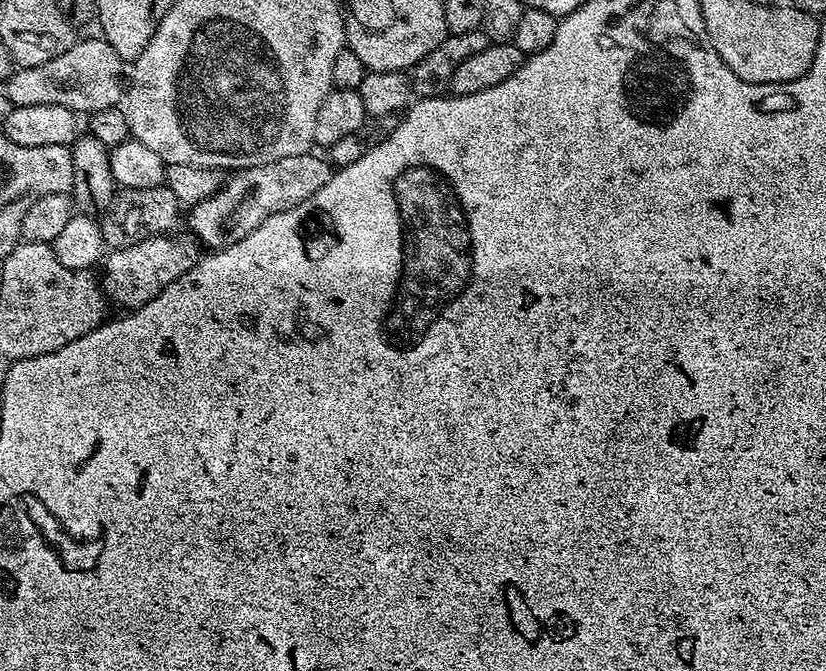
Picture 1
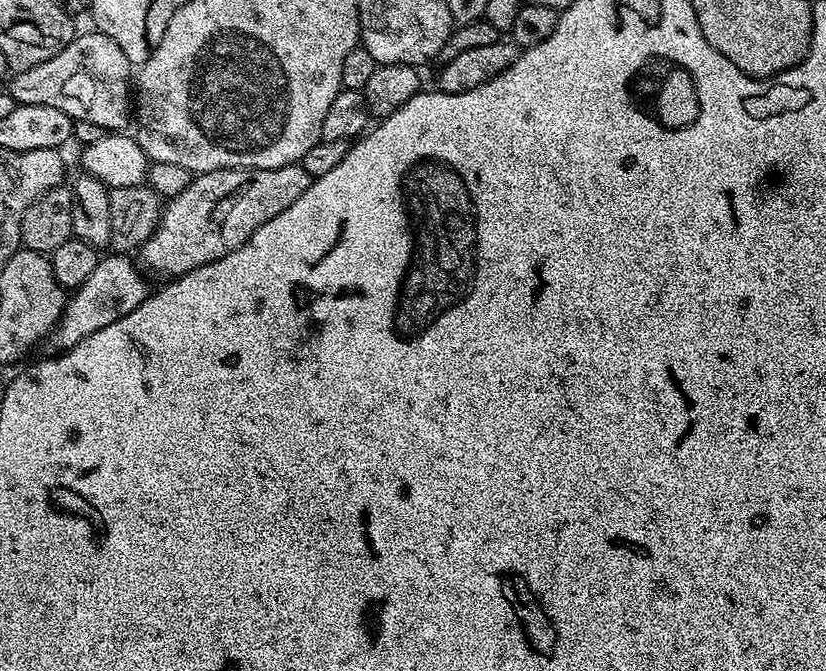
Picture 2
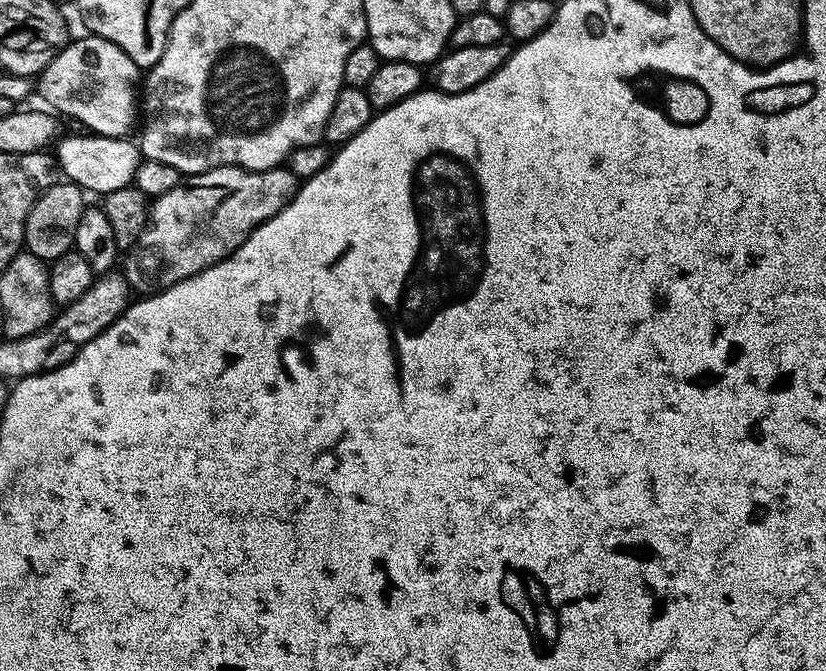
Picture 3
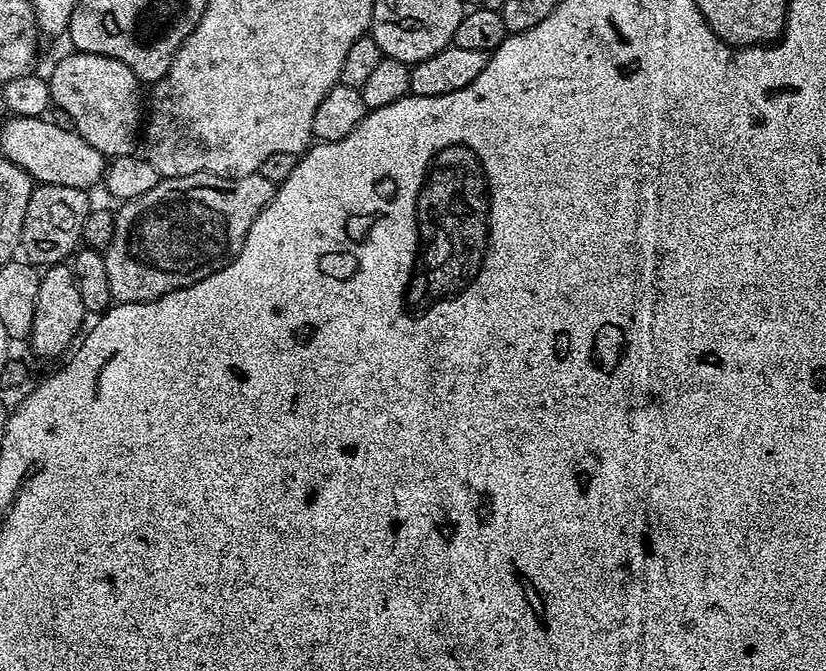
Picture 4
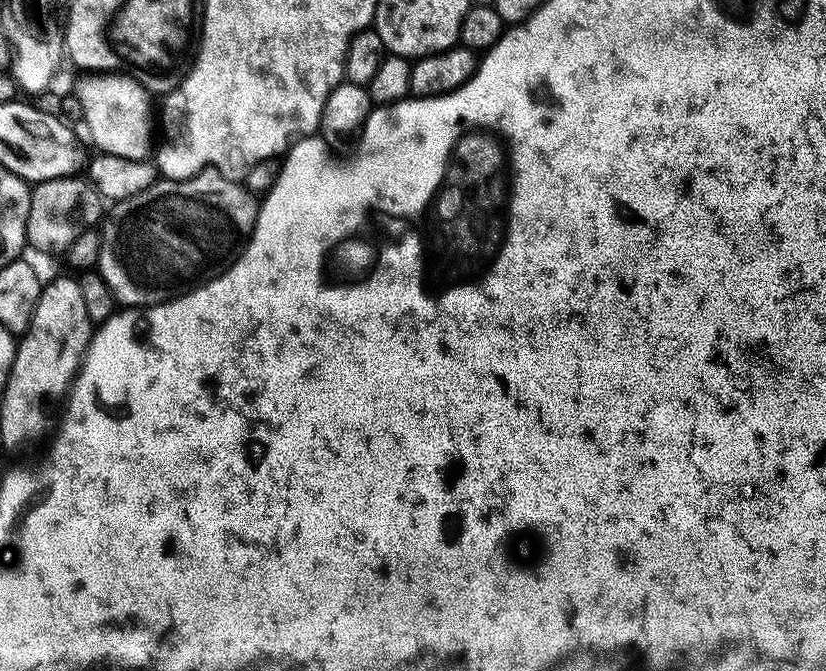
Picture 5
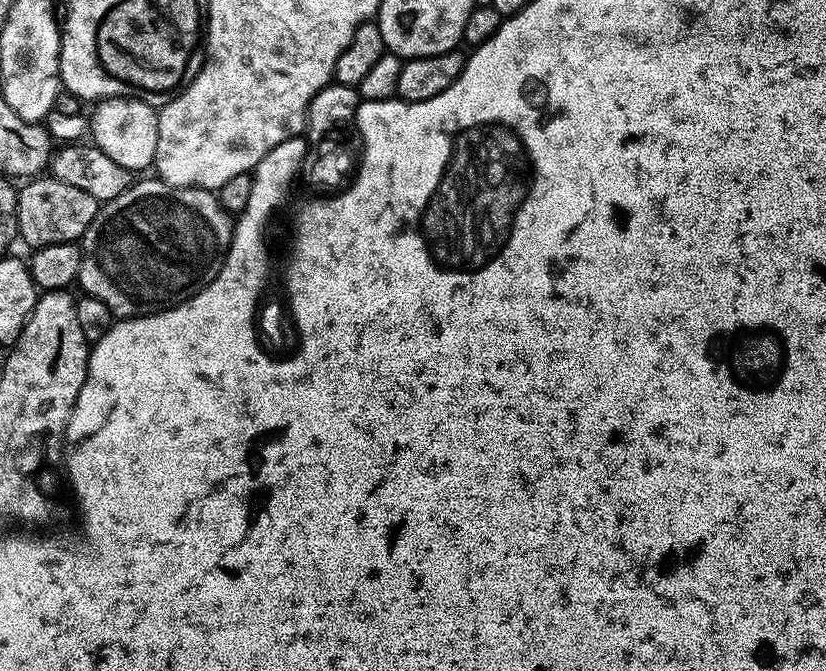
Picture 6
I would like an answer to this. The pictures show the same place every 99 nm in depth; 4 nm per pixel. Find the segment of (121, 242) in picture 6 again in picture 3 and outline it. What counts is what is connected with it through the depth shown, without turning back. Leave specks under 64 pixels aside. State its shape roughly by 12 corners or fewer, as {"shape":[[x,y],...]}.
{"shape":[[287,167],[211,168],[155,197],[122,260],[153,296],[292,201]]}

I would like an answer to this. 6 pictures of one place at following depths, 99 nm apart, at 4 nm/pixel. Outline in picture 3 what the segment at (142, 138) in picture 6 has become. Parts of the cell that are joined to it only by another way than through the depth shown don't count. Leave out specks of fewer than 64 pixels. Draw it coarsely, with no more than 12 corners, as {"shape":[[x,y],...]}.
{"shape":[[106,38],[73,39],[39,73],[53,111],[123,139],[140,69]]}

